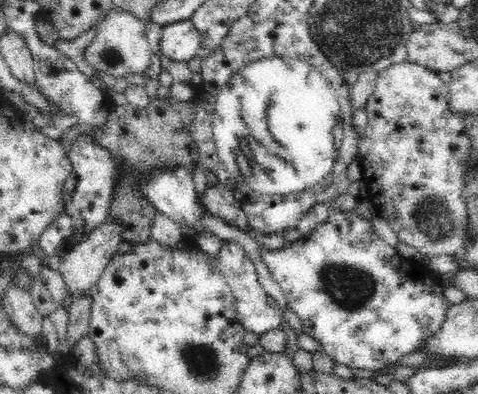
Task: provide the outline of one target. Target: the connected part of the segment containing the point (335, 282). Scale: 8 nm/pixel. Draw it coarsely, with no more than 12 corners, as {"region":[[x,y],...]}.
{"region":[[355,210],[261,257],[335,365],[419,351],[451,304]]}

